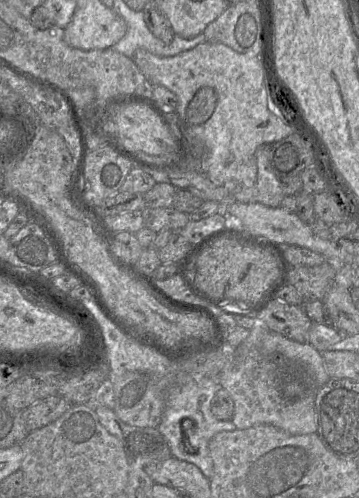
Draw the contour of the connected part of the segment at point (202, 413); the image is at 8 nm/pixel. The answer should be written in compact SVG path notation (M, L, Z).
M192 376L182 385L174 385L167 390L167 400L162 420L157 429L169 446L171 457L196 465L205 477L213 476L213 461L208 443L220 431L233 431L236 426L231 420L219 420L211 412L211 401L222 388L217 378Z

